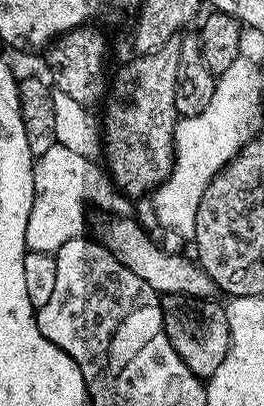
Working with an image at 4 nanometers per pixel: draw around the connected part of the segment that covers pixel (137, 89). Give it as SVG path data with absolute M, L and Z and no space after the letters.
M173 39L155 52L136 55L109 80L103 120L101 116L101 152L107 155L105 168L110 179L128 198L154 193L175 165L175 126L180 119L174 108L179 43Z

